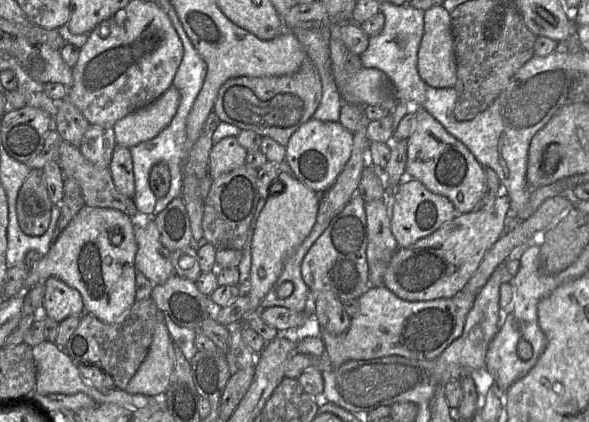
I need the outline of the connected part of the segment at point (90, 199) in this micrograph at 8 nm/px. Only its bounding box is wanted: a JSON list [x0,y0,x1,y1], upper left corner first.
[57,141,138,217]

